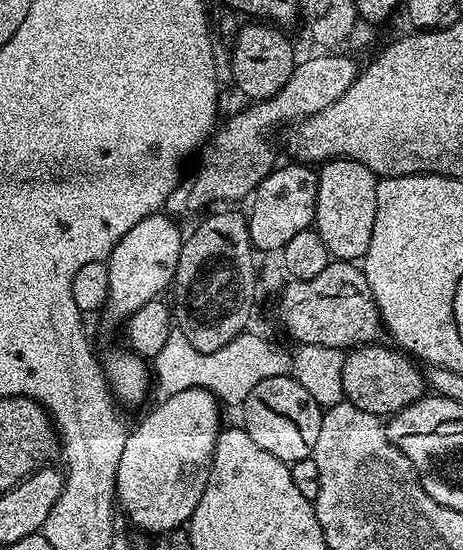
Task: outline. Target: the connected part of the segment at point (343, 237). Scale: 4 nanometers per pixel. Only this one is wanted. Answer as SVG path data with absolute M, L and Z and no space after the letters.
M337 157L320 166L315 228L330 258L357 263L367 255L367 247L371 247L371 231L375 231L378 180L377 174L349 157Z

